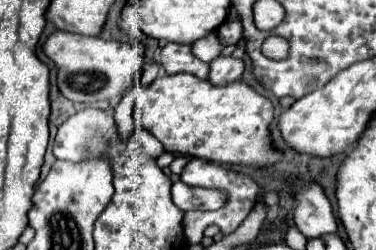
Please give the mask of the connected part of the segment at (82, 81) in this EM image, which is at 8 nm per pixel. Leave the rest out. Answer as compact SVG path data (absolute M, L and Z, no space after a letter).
M56 30L50 34L42 46L44 54L58 66L58 90L72 102L98 102L98 100L108 100L116 94L122 94L132 82L136 72L140 74L144 56L140 56L128 42L116 42L116 40L102 40L100 36L82 36L82 34L72 34L72 32L60 32Z

